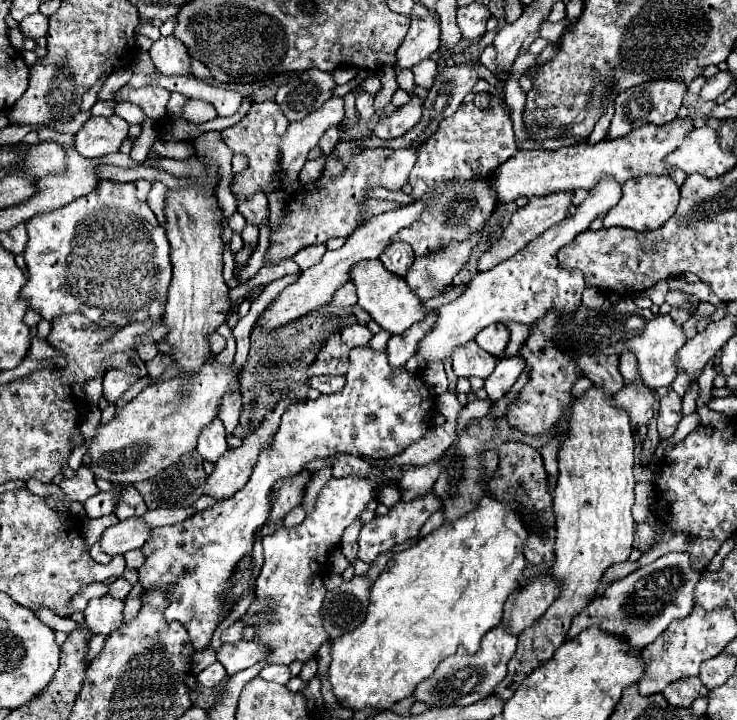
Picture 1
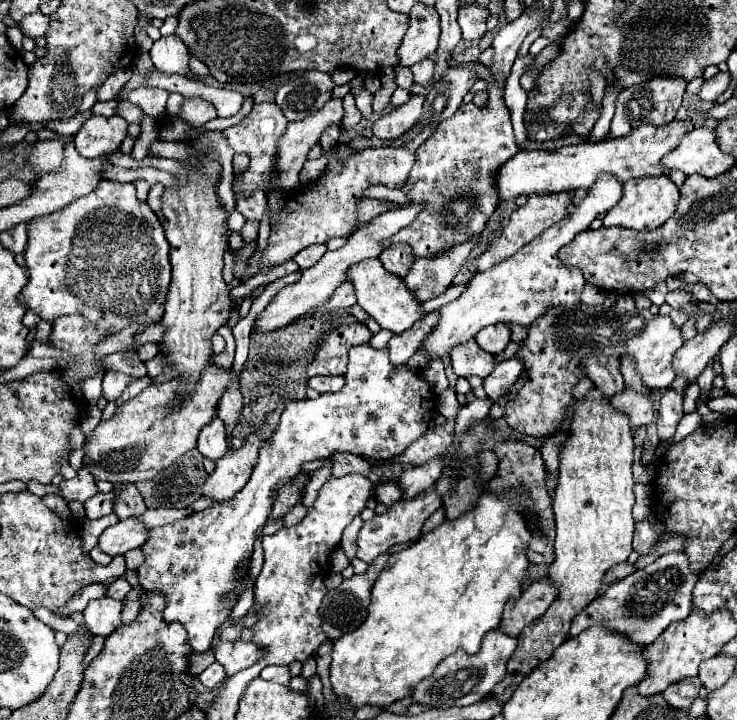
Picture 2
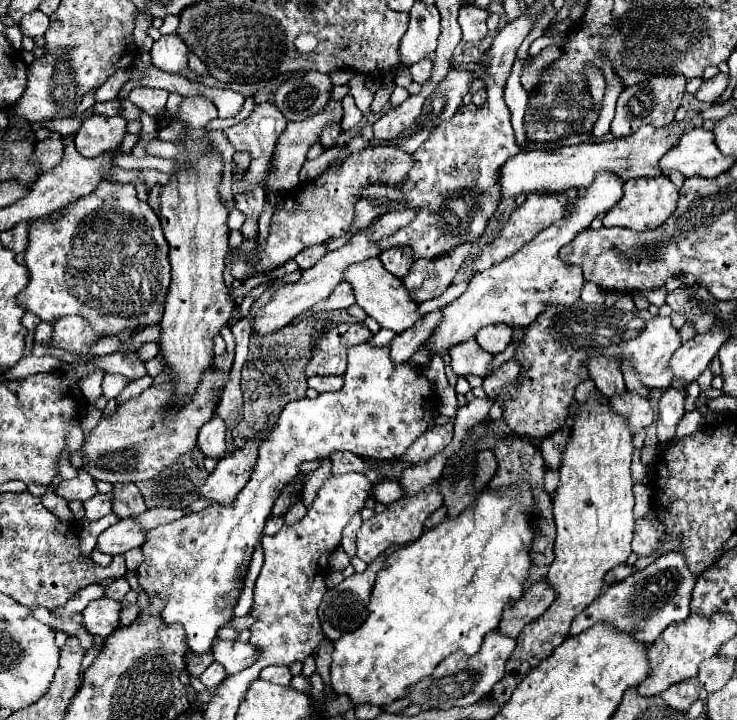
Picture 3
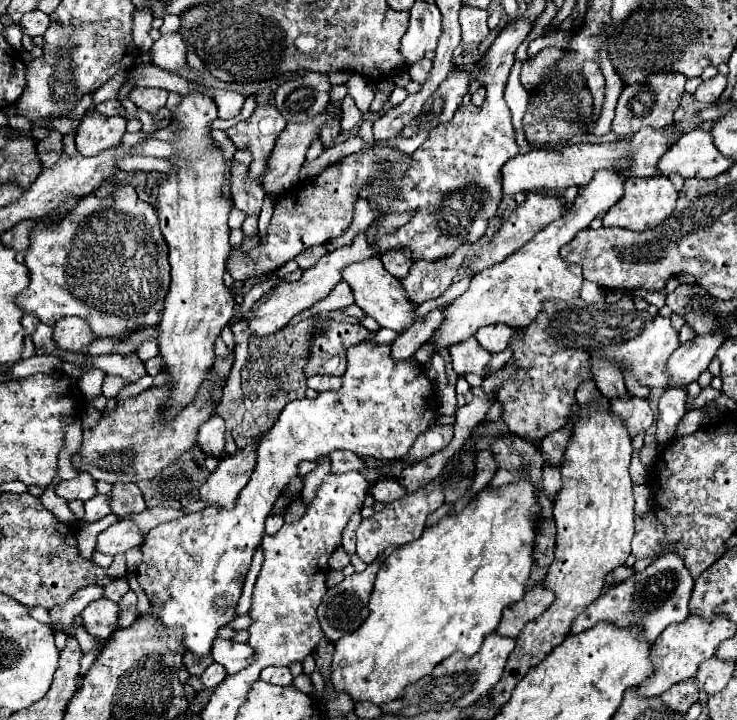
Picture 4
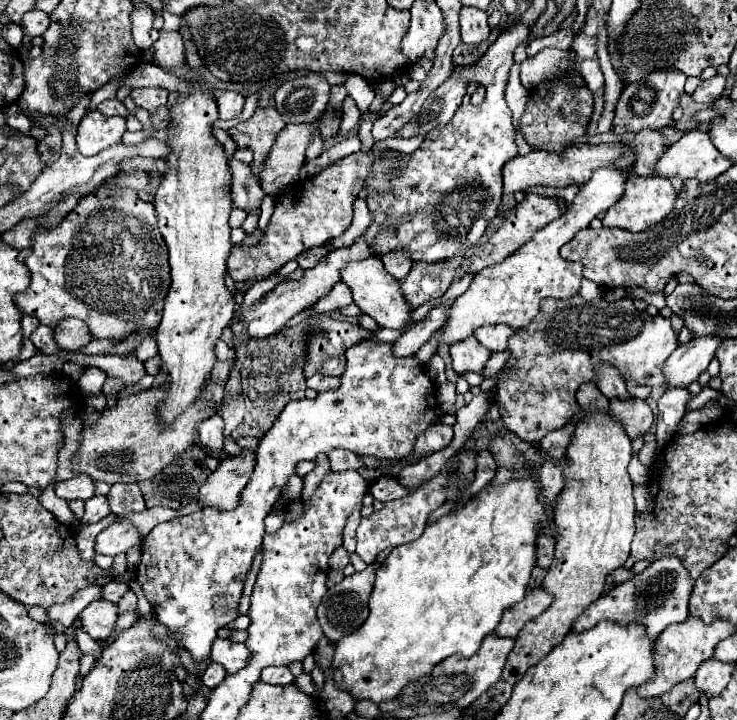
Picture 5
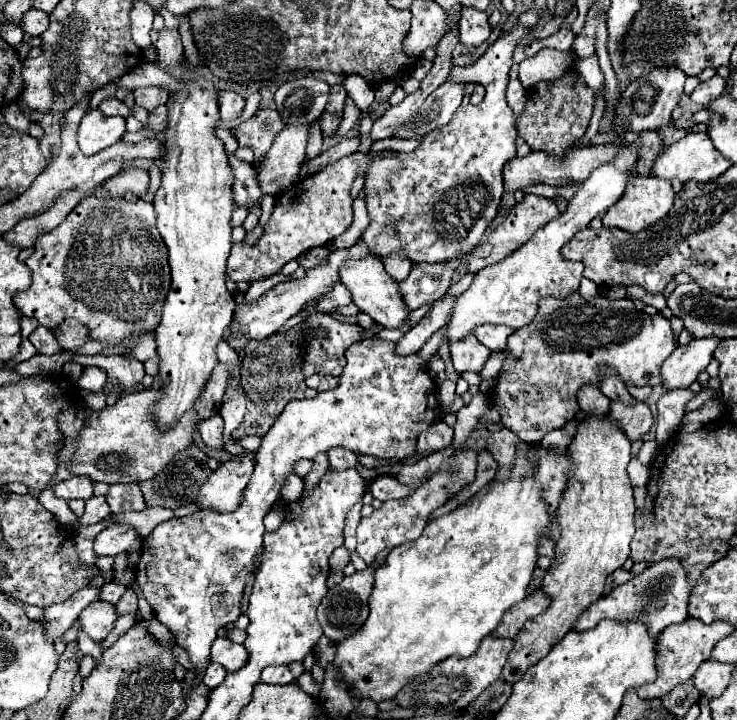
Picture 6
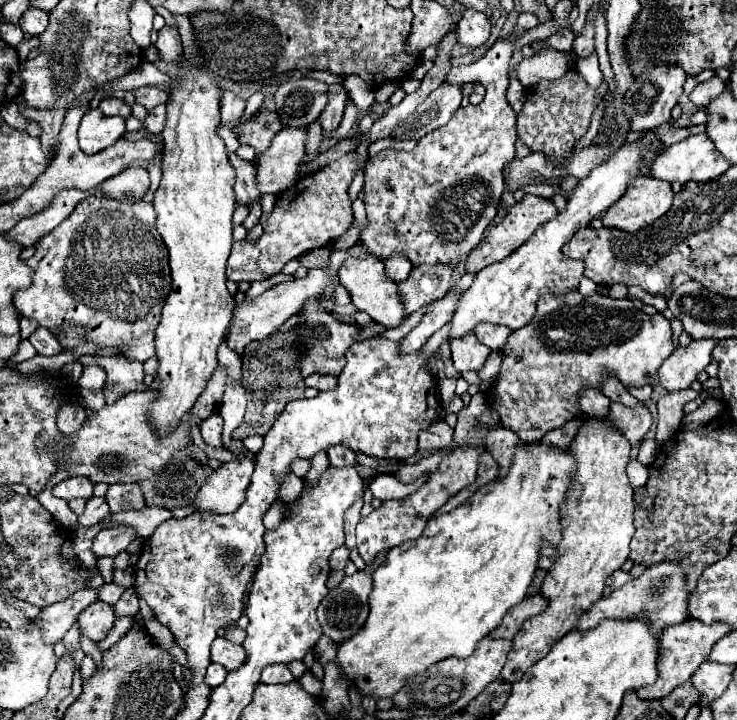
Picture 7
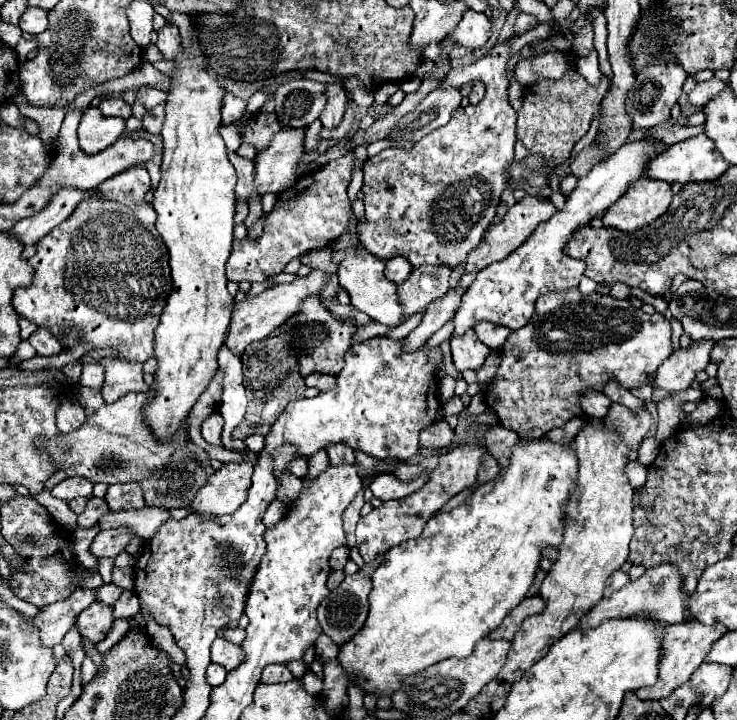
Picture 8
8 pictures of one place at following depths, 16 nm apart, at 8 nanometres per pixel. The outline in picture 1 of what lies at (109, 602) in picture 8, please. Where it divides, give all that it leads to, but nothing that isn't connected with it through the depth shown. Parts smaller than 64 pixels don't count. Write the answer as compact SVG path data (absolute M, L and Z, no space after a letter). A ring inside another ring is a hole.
M120 576L120 578L116 578L116 580L110 584L110 588L108 588L108 596L118 598L118 600L124 600L124 598L128 596L130 590L132 590L132 586L128 584L128 580L126 580L124 576Z

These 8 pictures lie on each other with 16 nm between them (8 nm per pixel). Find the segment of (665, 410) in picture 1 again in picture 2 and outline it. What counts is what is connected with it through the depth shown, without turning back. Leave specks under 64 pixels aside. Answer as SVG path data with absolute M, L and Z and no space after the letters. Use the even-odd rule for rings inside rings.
M668 388L666 394L660 398L660 410L658 410L658 438L660 442L666 442L674 436L676 426L680 418L684 416L682 410L684 394L676 392L674 388Z

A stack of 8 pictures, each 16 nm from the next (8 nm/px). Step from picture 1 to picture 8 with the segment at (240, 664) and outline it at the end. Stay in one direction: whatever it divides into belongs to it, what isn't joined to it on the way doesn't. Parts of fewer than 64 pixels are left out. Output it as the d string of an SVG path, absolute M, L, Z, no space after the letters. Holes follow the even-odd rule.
M216 638L212 644L212 662L224 666L226 670L232 670L240 664L242 660L242 652L240 646L228 642L226 638Z

